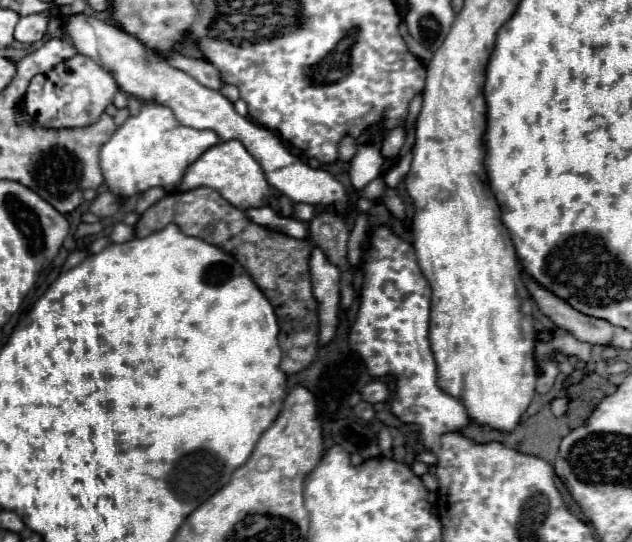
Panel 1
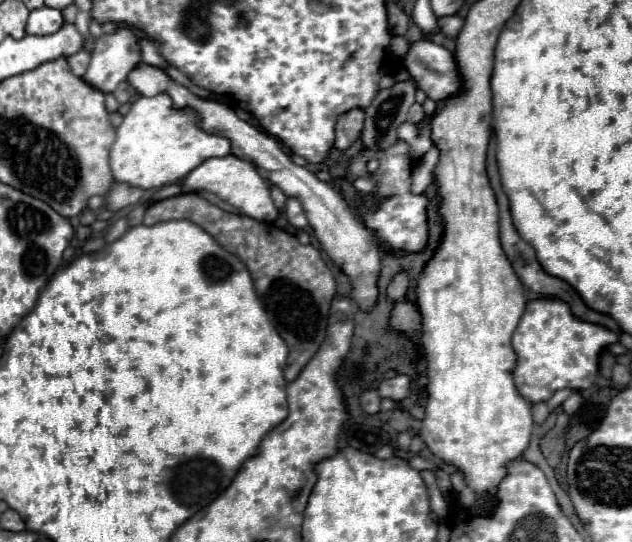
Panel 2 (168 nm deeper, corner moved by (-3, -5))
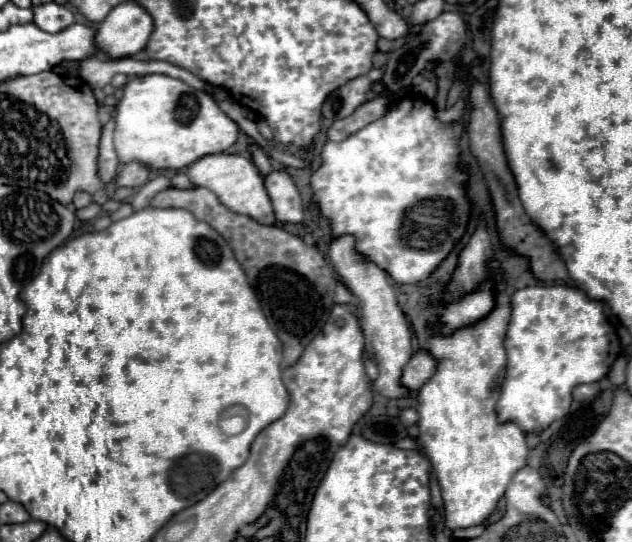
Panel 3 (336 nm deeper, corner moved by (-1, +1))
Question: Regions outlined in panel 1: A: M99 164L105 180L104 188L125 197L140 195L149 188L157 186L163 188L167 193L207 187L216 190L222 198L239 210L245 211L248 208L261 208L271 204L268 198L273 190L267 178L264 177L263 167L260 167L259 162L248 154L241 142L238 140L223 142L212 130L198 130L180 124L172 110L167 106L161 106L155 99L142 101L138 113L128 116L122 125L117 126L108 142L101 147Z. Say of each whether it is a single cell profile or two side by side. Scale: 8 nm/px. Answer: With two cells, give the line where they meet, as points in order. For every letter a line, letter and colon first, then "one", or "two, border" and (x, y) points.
A: two, border (221, 141), (206, 149), (184, 171), (177, 189)

